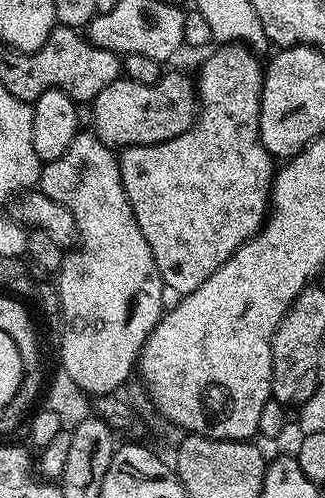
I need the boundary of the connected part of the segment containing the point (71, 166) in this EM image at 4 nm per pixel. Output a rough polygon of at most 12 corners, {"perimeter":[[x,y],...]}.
{"perimeter":[[79,130],[43,166],[78,244],[60,367],[115,394],[164,314],[118,155]]}

